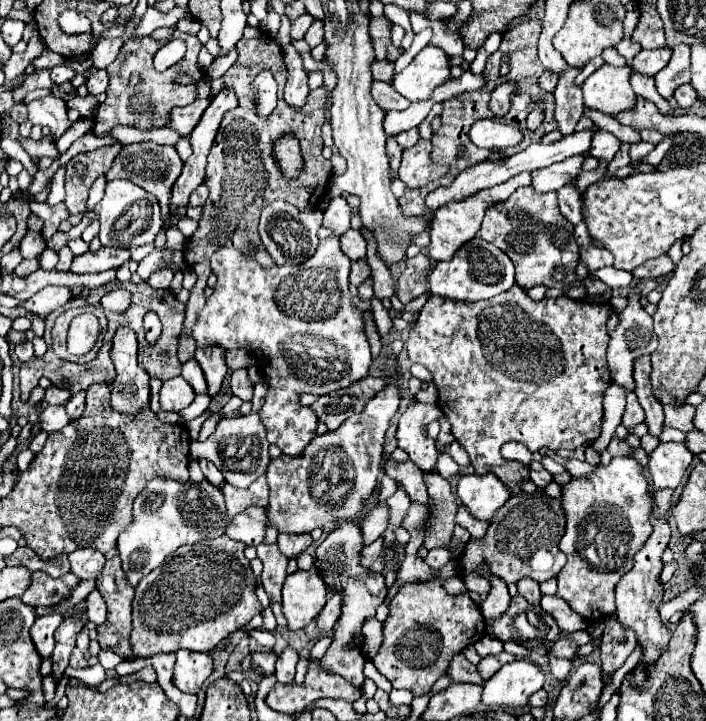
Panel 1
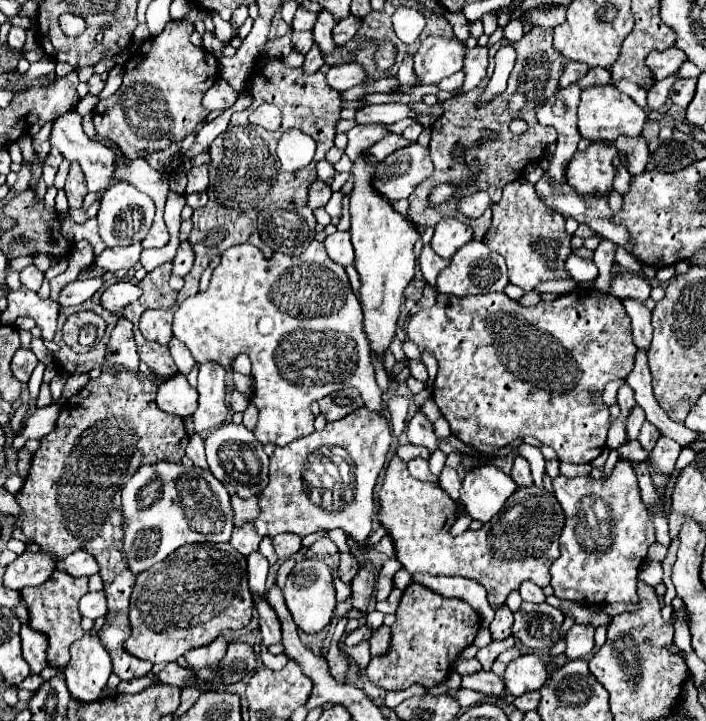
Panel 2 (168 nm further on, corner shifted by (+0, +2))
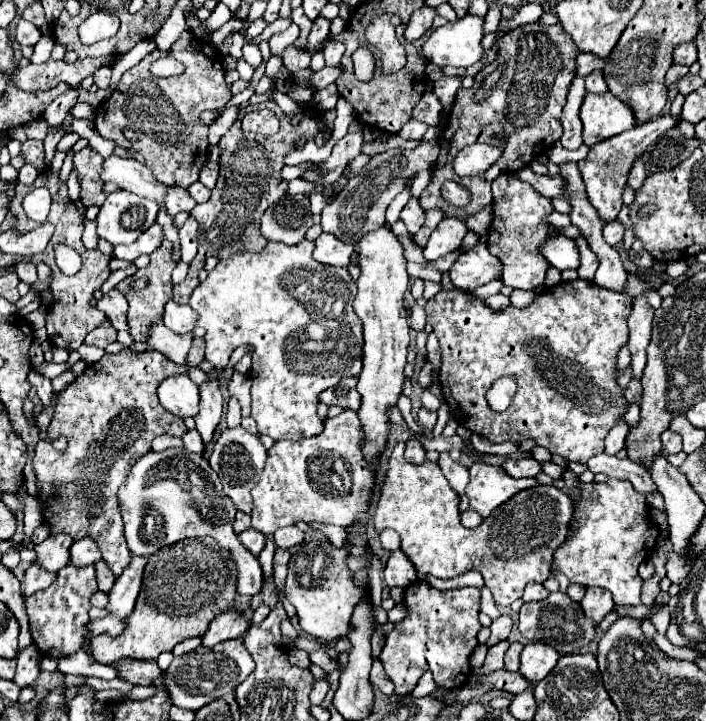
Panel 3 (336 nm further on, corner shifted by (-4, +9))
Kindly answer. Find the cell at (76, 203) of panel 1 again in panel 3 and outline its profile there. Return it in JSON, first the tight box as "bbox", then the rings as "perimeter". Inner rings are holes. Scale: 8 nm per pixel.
{"bbox":[73,146,105,206],"perimeter":[[[91,146],[75,152],[73,164],[79,170],[79,182],[81,182],[81,202],[89,206],[101,206],[105,202],[103,192],[103,156],[95,152]]]}

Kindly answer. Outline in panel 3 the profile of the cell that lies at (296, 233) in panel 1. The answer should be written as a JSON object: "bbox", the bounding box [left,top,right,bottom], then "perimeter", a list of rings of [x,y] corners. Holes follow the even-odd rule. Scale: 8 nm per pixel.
{"bbox":[261,194,313,244],"perimeter":[[[303,194],[281,198],[261,218],[261,234],[267,242],[297,244],[309,226],[313,226],[313,216],[309,212],[309,198]]]}

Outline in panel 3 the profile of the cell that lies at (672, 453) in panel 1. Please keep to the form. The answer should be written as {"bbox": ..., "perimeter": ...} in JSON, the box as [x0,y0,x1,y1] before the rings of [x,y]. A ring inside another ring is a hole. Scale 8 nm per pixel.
{"bbox":[661,430,681,454],"perimeter":[[[665,430],[661,434],[661,440],[663,440],[663,448],[667,454],[675,454],[675,452],[681,452],[681,436],[675,434],[673,430]]]}

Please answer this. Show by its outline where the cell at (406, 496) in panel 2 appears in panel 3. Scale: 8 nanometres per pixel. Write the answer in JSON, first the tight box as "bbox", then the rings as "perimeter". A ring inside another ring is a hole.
{"bbox":[373,442,573,608],"perimeter":[[[399,442],[393,448],[393,454],[389,458],[389,470],[385,484],[381,488],[381,498],[377,502],[377,510],[373,514],[373,526],[375,532],[381,532],[385,528],[391,528],[399,532],[401,536],[401,550],[407,554],[407,558],[413,562],[417,572],[431,574],[441,580],[455,578],[463,572],[477,570],[481,572],[485,586],[491,590],[495,604],[501,608],[511,606],[517,598],[523,596],[523,588],[529,582],[545,582],[551,572],[553,552],[565,542],[569,534],[569,520],[573,516],[573,502],[569,496],[565,496],[555,486],[535,486],[531,490],[523,490],[511,498],[511,502],[505,502],[499,506],[499,510],[491,512],[491,518],[485,518],[483,524],[479,524],[473,530],[467,530],[459,522],[459,500],[455,496],[455,490],[449,486],[447,478],[441,474],[441,468],[437,462],[425,460],[423,464],[411,464],[403,456],[405,444]]]}

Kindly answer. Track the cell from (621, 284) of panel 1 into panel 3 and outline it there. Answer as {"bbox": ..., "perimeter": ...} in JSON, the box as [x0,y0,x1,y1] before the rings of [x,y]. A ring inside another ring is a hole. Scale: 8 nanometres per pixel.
{"bbox":[539,234,579,270],"perimeter":[[[561,234],[549,236],[539,246],[539,252],[557,270],[567,270],[567,268],[579,266],[579,250],[577,250],[575,242],[567,236],[561,236]]]}

